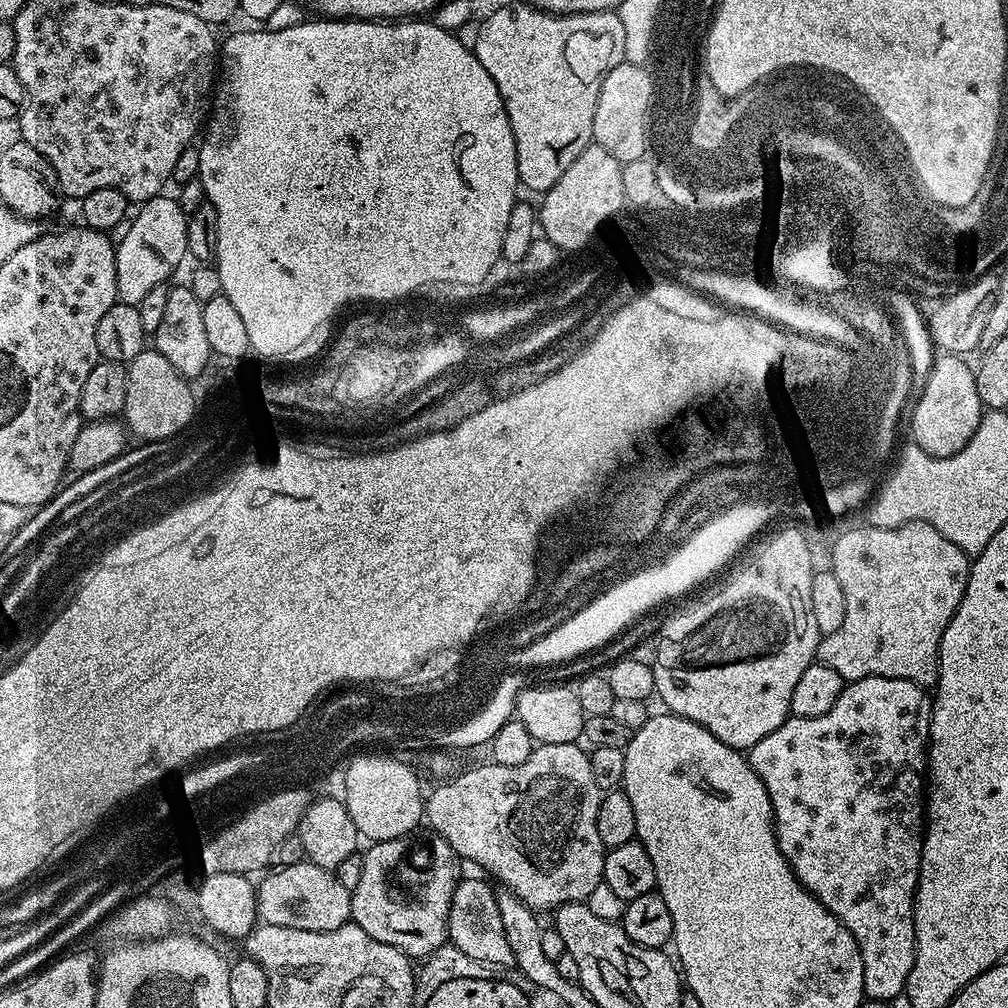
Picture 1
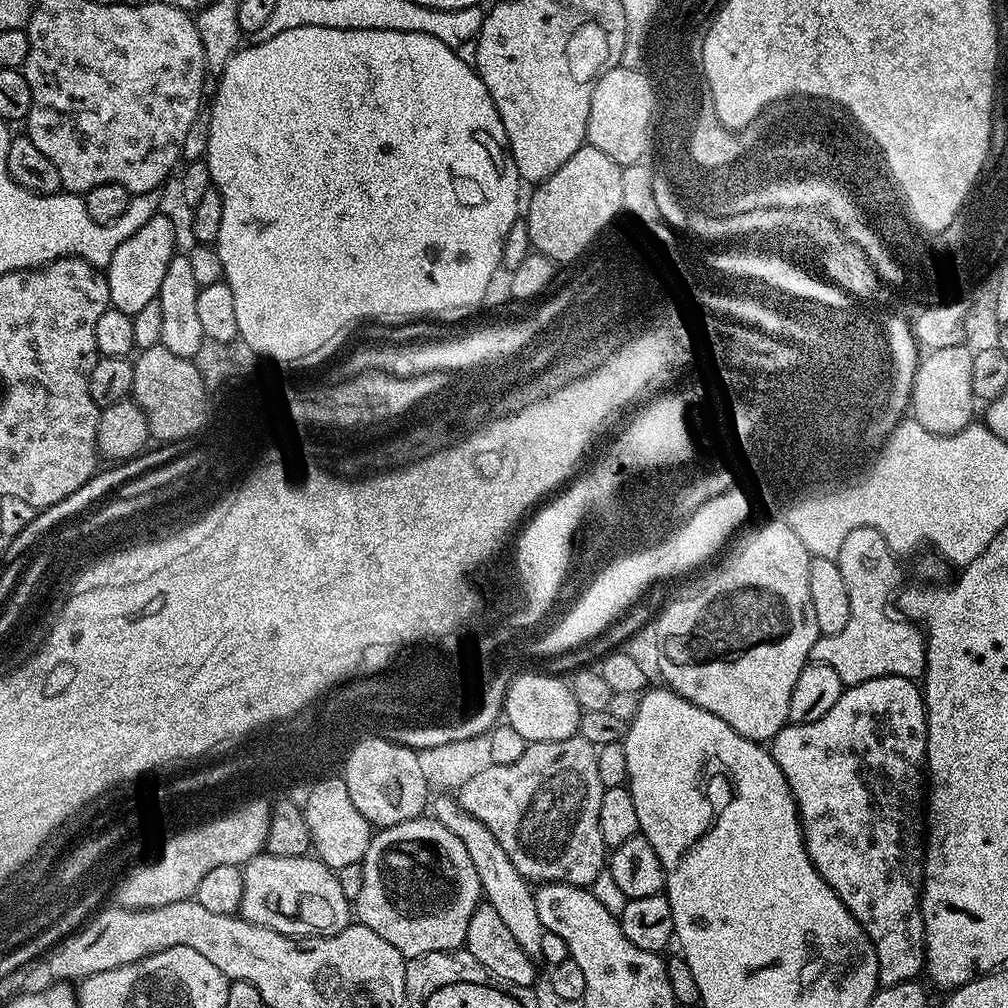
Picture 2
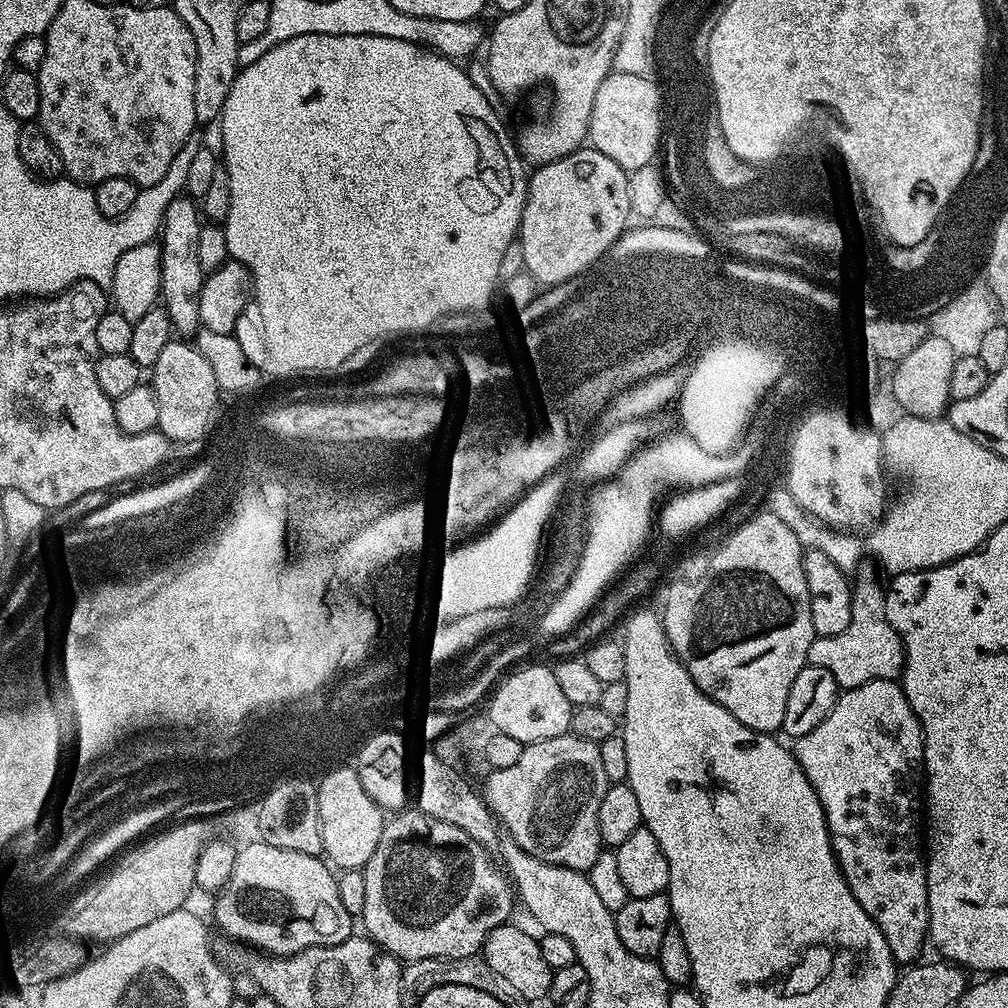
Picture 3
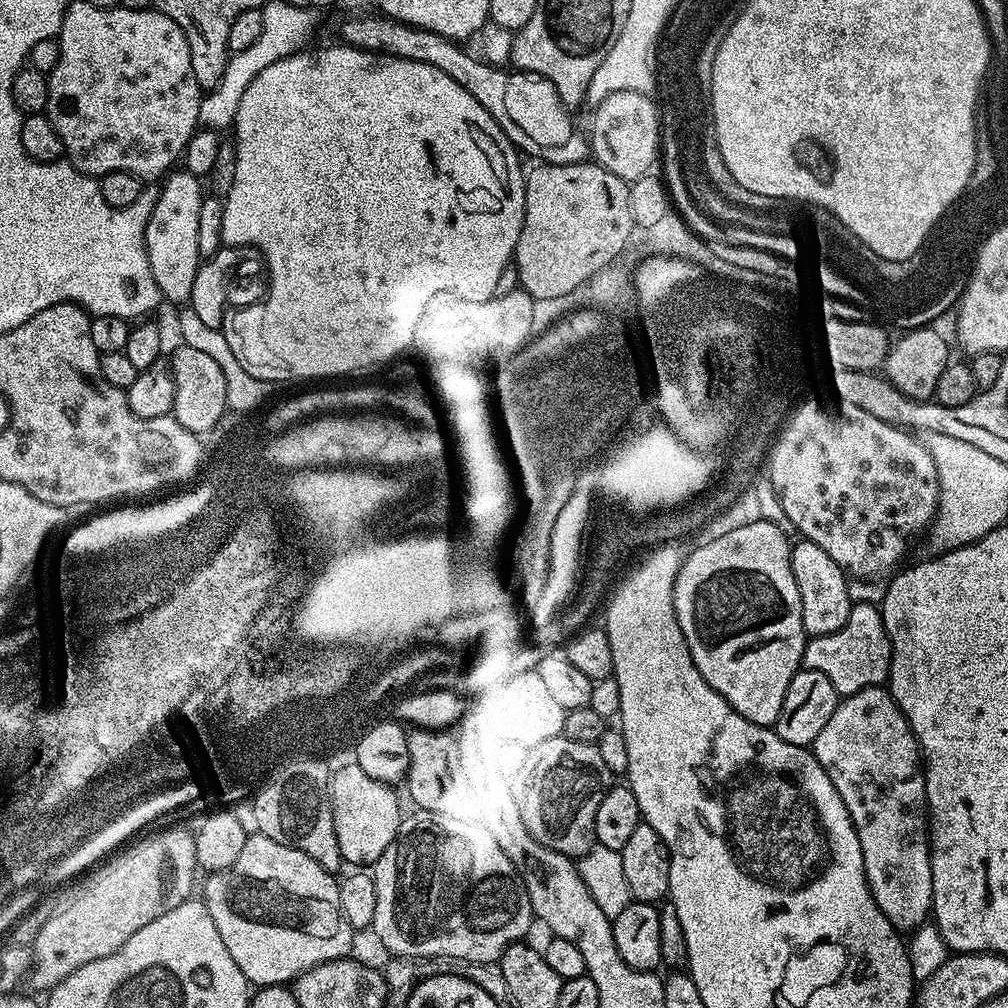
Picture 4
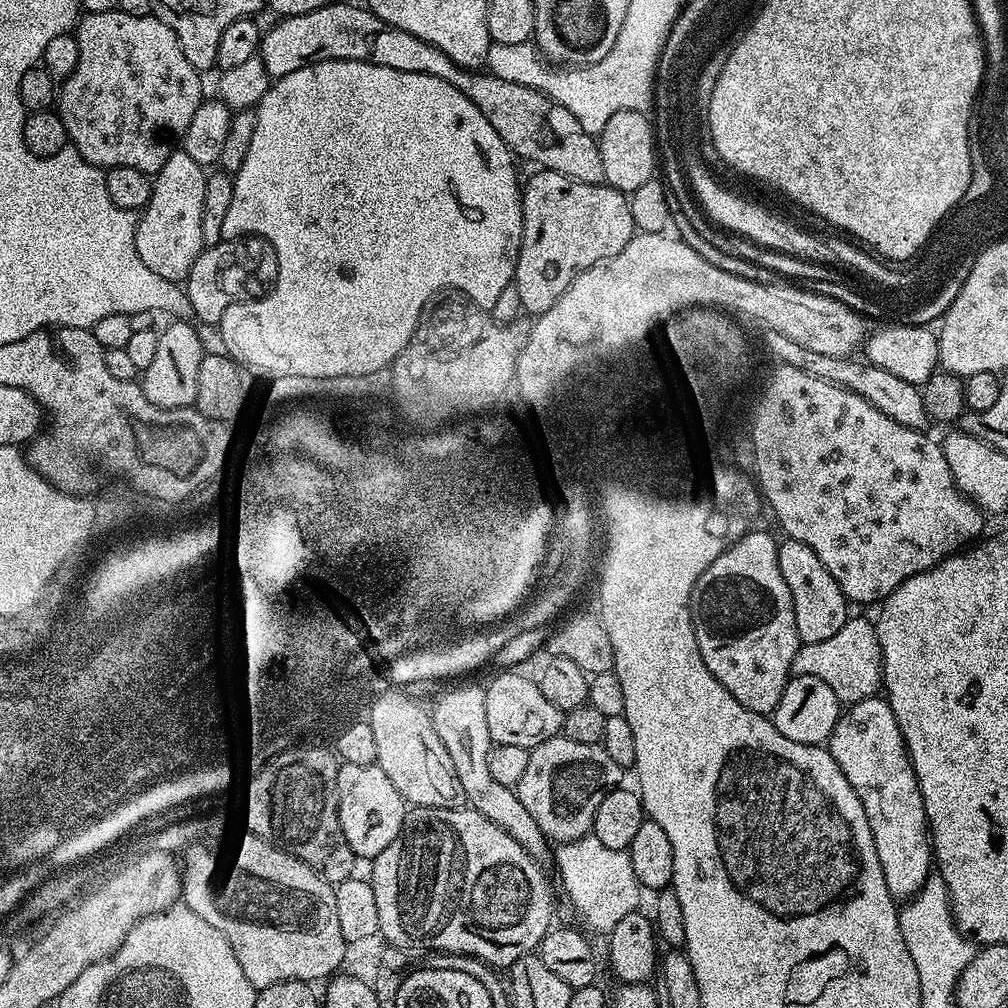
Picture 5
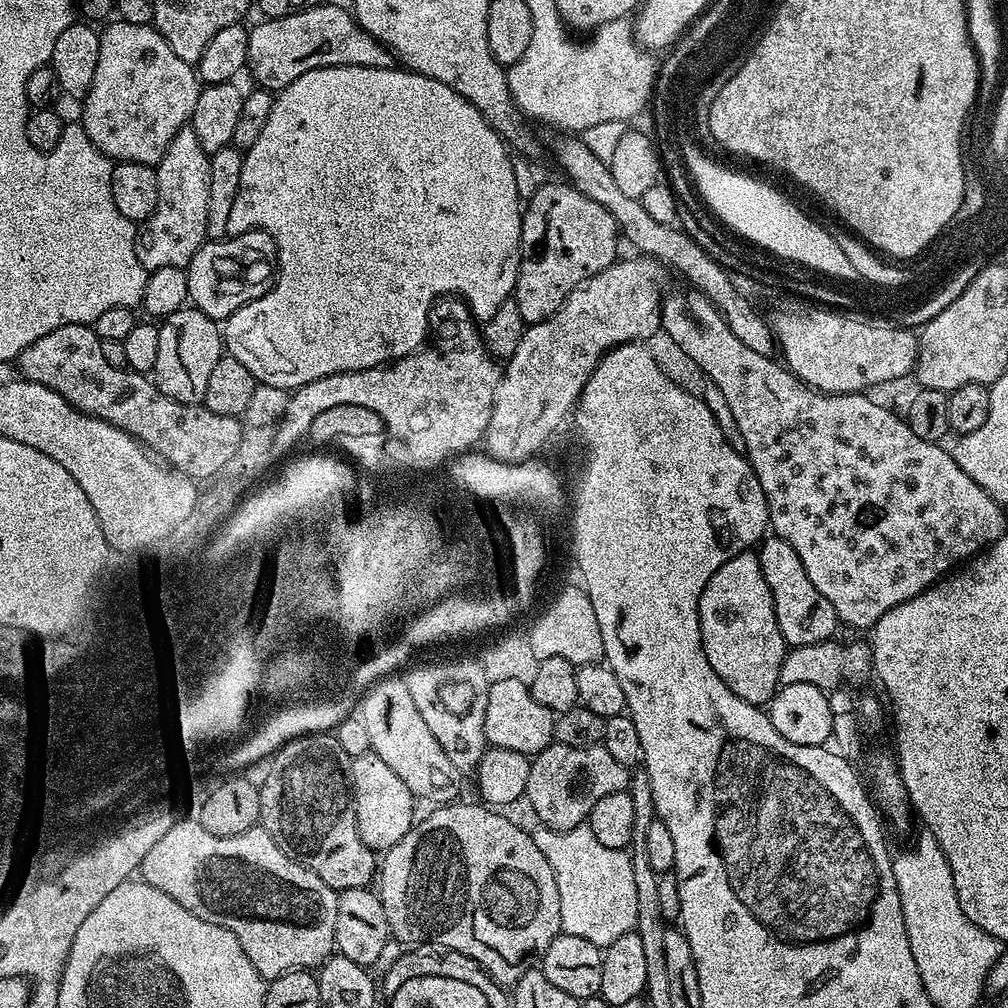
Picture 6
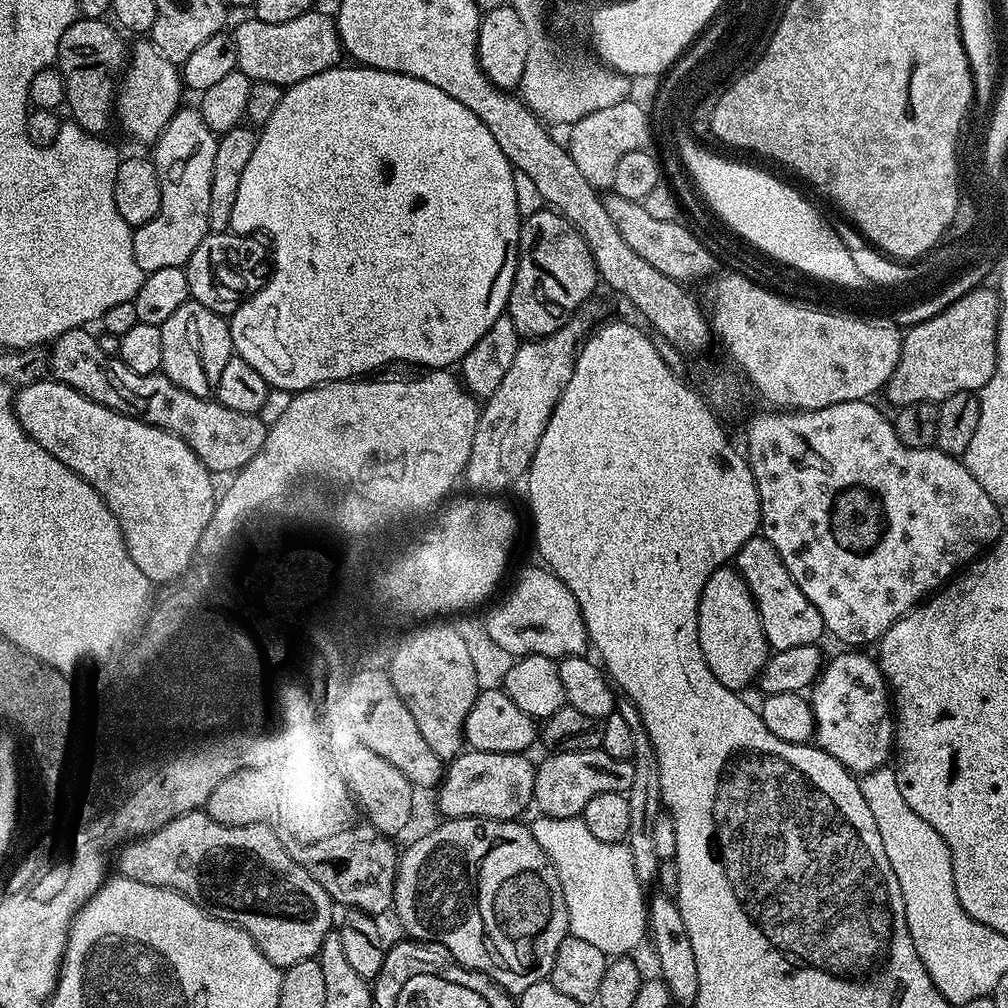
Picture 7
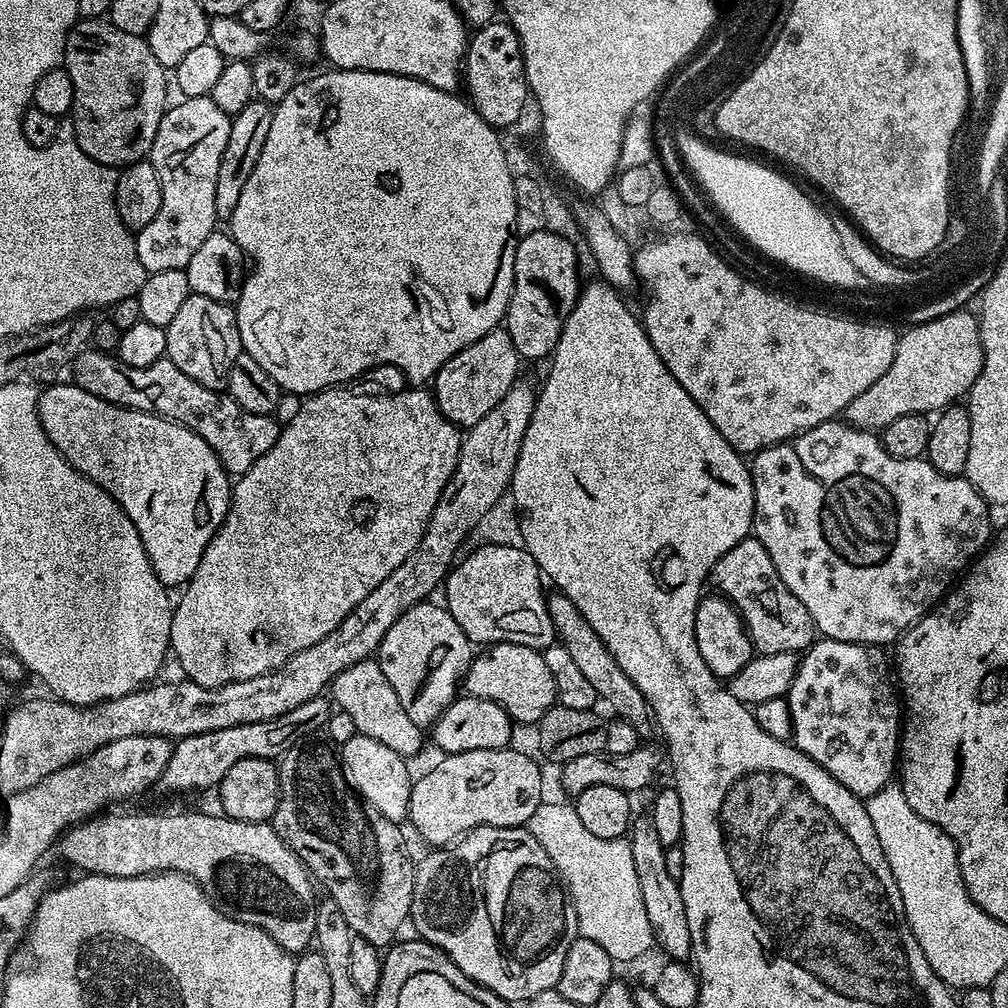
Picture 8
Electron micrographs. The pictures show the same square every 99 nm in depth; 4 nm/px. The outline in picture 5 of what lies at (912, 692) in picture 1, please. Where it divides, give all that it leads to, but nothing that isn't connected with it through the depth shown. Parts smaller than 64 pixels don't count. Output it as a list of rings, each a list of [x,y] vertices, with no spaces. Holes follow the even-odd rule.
[[[874,695],[857,704],[847,705],[841,711],[840,720],[834,726],[826,747],[834,762],[838,762],[842,774],[846,774],[846,782],[854,786],[854,794],[858,794],[862,810],[866,810],[866,822],[870,822],[870,834],[874,834],[874,850],[878,850],[878,862],[882,864],[886,890],[890,890],[897,901],[907,901],[928,881],[934,857],[918,778],[908,756],[908,747],[904,745],[902,730],[898,730],[898,718],[894,718],[894,710],[890,710],[887,699]]]

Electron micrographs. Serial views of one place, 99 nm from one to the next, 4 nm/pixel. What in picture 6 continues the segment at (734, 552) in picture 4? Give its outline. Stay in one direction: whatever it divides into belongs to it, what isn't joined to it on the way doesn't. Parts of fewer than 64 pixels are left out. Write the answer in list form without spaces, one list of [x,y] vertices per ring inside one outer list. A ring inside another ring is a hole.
[[[755,551],[740,552],[730,558],[706,582],[700,595],[700,633],[706,662],[714,666],[714,674],[738,698],[757,706],[767,705],[781,687],[780,671],[786,645],[782,630],[778,630],[774,598],[770,586],[766,586],[760,557]]]

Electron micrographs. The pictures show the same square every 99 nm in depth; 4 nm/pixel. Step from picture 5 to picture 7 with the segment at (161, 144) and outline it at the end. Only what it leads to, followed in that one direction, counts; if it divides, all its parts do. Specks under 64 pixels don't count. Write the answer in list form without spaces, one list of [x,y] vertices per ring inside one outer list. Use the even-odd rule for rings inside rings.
[[[151,42],[131,45],[126,67],[118,81],[116,99],[114,101],[114,120],[132,140],[140,144],[155,145],[157,138],[166,130],[170,118],[182,107],[180,95],[186,89],[182,72],[177,65],[170,63],[156,45]]]

